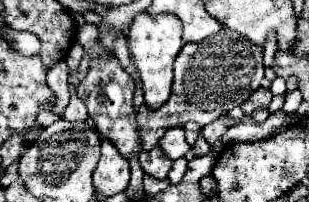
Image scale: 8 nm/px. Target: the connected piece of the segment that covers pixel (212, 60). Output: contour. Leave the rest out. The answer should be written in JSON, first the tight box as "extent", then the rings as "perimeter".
{"extent":[137,28,263,152],"perimeter":[[[221,28],[215,36],[209,36],[199,44],[185,44],[175,58],[173,92],[169,100],[159,110],[149,110],[145,104],[137,110],[141,150],[147,152],[157,146],[157,132],[183,126],[185,122],[205,126],[231,108],[241,106],[261,86],[263,78],[263,48],[247,42],[247,38],[233,30]]]}

